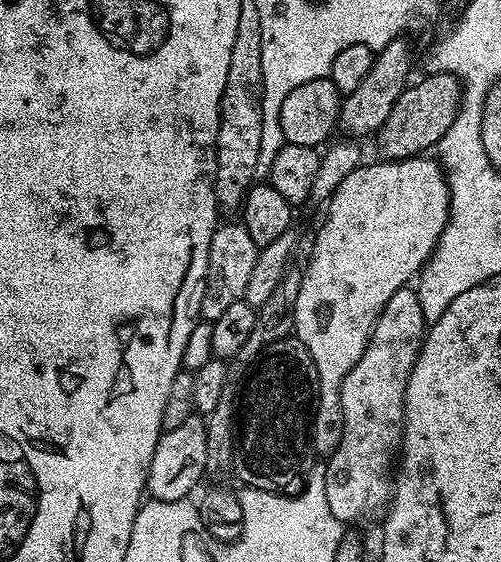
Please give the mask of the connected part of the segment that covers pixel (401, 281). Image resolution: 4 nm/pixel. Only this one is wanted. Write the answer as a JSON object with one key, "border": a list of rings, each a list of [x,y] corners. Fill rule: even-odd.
{"border":[[[433,156],[409,157],[399,161],[378,159],[375,165],[363,163],[356,171],[352,171],[352,175],[348,175],[348,179],[344,179],[344,183],[340,183],[340,187],[336,187],[336,191],[330,196],[328,208],[330,210],[327,211],[326,218],[323,219],[322,226],[318,229],[318,238],[315,239],[314,250],[310,253],[310,262],[304,265],[300,295],[296,295],[296,307],[294,308],[294,333],[298,340],[304,343],[308,355],[312,355],[312,363],[316,363],[318,372],[318,410],[314,416],[312,443],[315,454],[322,459],[329,459],[334,454],[336,447],[340,447],[340,439],[344,435],[344,415],[340,407],[340,387],[344,383],[344,375],[348,375],[348,371],[352,371],[352,367],[356,367],[356,363],[360,363],[360,355],[364,355],[364,347],[368,343],[370,332],[374,330],[378,316],[384,311],[384,307],[392,299],[392,295],[396,295],[396,291],[407,288],[421,273],[422,266],[433,255],[440,235],[450,218],[450,188],[441,164]]]}

